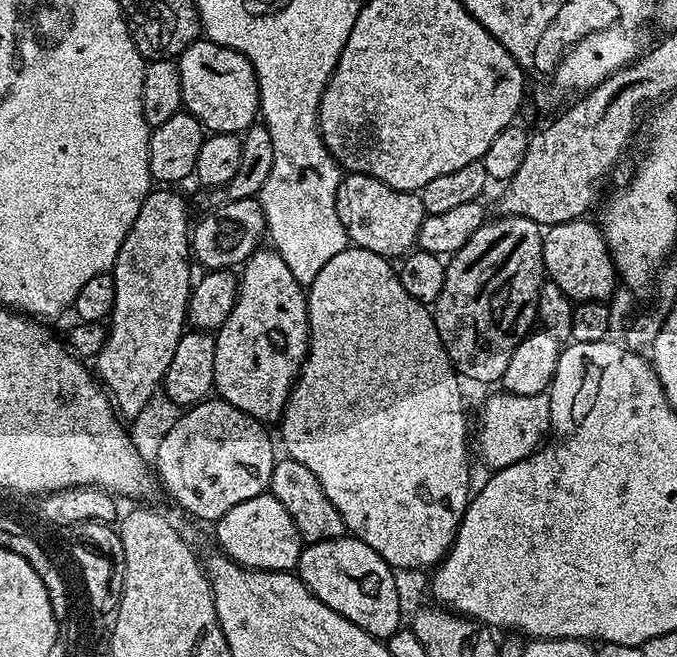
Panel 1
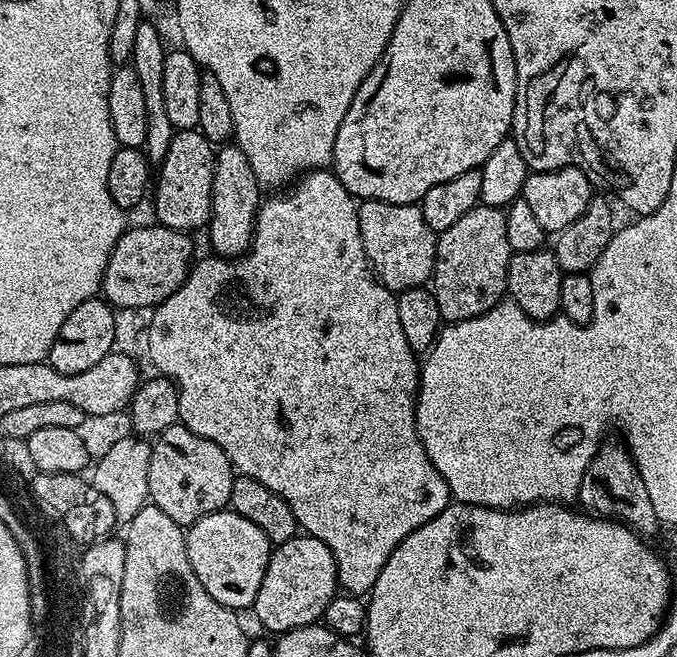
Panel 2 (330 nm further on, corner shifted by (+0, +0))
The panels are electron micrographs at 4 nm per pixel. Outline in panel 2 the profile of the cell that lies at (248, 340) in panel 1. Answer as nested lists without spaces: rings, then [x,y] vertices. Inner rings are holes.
[[[229,142],[216,152],[214,162],[214,190],[212,191],[212,216],[208,219],[206,233],[212,243],[211,251],[225,258],[244,255],[252,245],[252,231],[256,228],[256,212],[262,203],[262,186],[256,181],[250,158],[242,154],[235,142]]]

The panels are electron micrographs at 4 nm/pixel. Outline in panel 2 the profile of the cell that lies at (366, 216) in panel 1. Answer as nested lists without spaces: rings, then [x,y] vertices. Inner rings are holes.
[[[360,200],[358,204],[358,230],[362,234],[362,246],[368,263],[380,283],[399,294],[411,288],[423,288],[432,279],[432,271],[436,265],[437,233],[426,226],[426,218],[422,218],[419,203],[395,204],[381,200]]]

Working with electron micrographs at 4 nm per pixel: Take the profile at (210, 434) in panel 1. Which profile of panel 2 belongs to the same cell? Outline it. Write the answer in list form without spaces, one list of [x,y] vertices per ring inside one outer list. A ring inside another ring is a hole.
[[[171,424],[155,437],[150,454],[148,499],[176,524],[191,526],[206,518],[206,514],[225,511],[233,479],[234,469],[222,446],[194,434],[183,424]]]

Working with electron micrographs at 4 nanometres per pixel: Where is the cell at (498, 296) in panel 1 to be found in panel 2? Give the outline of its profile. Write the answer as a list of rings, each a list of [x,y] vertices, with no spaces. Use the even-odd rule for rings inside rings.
[[[479,203],[470,214],[458,218],[450,230],[439,233],[430,287],[438,302],[441,321],[455,322],[481,316],[505,299],[508,267],[514,253],[506,238],[504,214],[503,208]]]

